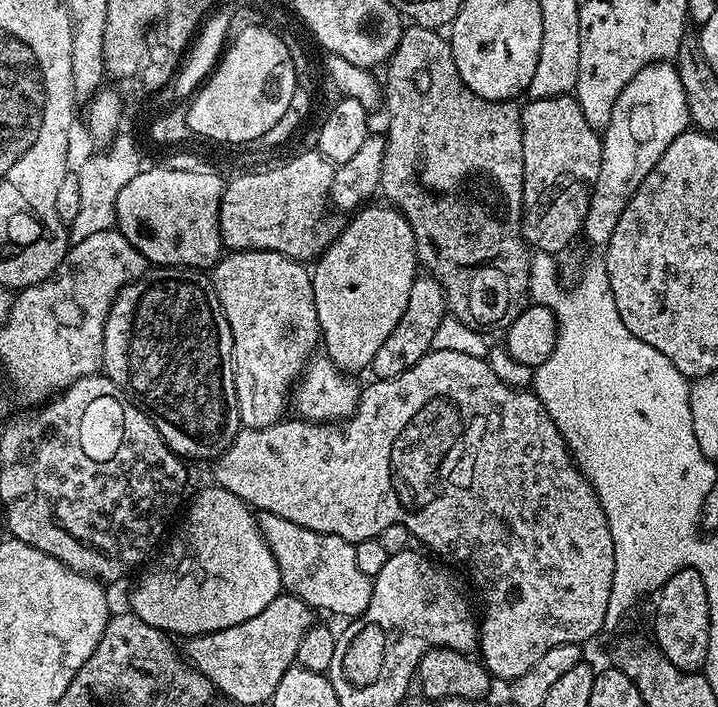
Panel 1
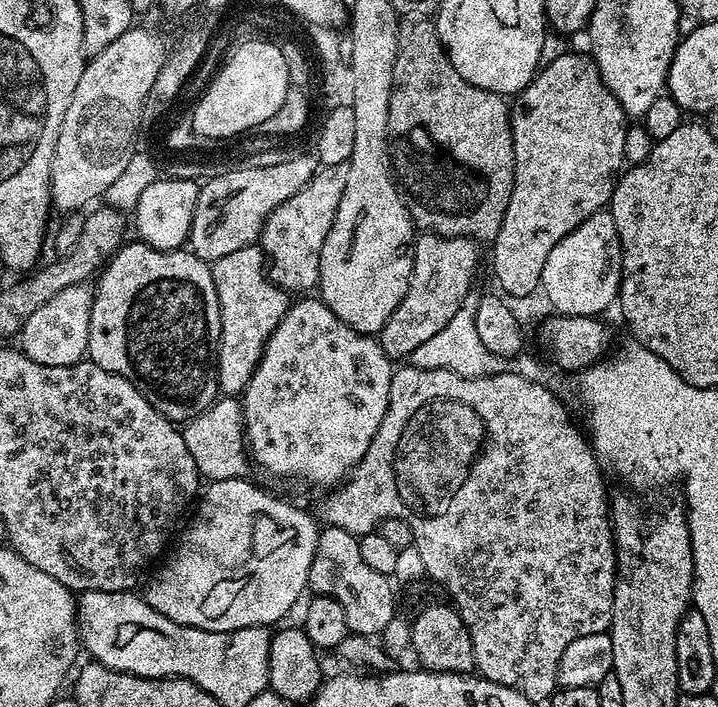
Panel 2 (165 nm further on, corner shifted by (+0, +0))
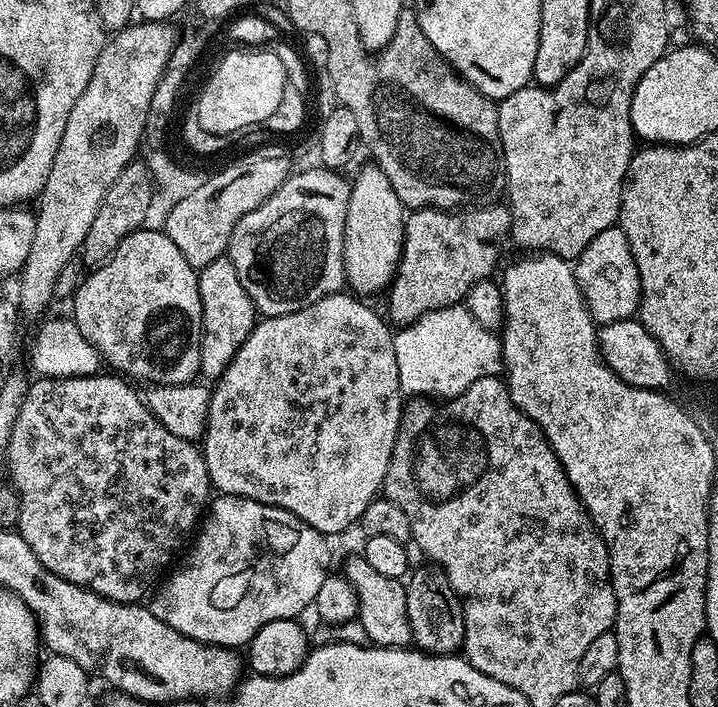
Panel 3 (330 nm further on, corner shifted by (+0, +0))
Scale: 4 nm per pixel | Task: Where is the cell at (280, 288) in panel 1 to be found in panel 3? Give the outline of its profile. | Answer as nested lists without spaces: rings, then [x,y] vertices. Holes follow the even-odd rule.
[[[227,255],[214,258],[210,266],[199,269],[198,275],[200,278],[198,294],[202,310],[199,375],[215,378],[224,373],[226,366],[234,358],[234,354],[238,354],[242,342],[250,338],[252,329],[258,323],[258,313],[255,302],[250,298],[250,294],[246,294],[232,261]]]

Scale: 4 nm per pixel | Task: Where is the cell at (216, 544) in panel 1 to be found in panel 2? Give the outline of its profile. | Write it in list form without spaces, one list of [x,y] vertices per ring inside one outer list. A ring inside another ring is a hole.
[[[248,478],[213,480],[203,489],[202,495],[195,505],[195,508],[197,507],[196,513],[193,514],[192,521],[189,522],[188,529],[185,530],[180,544],[174,545],[175,543],[173,543],[171,545],[171,548],[173,547],[172,553],[170,553],[170,548],[167,555],[163,557],[163,560],[165,559],[164,565],[153,574],[152,581],[148,584],[148,589],[143,589],[142,595],[144,600],[154,610],[158,610],[158,614],[166,614],[166,618],[170,618],[174,622],[185,624],[186,626],[194,626],[202,630],[233,632],[239,628],[249,628],[250,626],[273,626],[272,624],[276,623],[276,625],[279,625],[281,623],[279,620],[299,602],[300,595],[306,592],[310,566],[314,562],[314,554],[316,553],[317,521],[315,519],[312,521],[302,509],[295,508],[294,505],[287,504],[286,501],[279,500],[278,497],[271,496],[268,492],[263,492],[258,485],[251,484],[250,481],[251,479]]]

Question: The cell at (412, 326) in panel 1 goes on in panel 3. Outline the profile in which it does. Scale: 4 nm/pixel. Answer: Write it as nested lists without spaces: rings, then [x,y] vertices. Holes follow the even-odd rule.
[[[488,202],[463,210],[418,208],[409,211],[404,221],[402,254],[386,292],[386,314],[391,323],[412,324],[422,318],[422,314],[460,304],[474,282],[493,275],[511,230],[512,212],[504,202]]]

